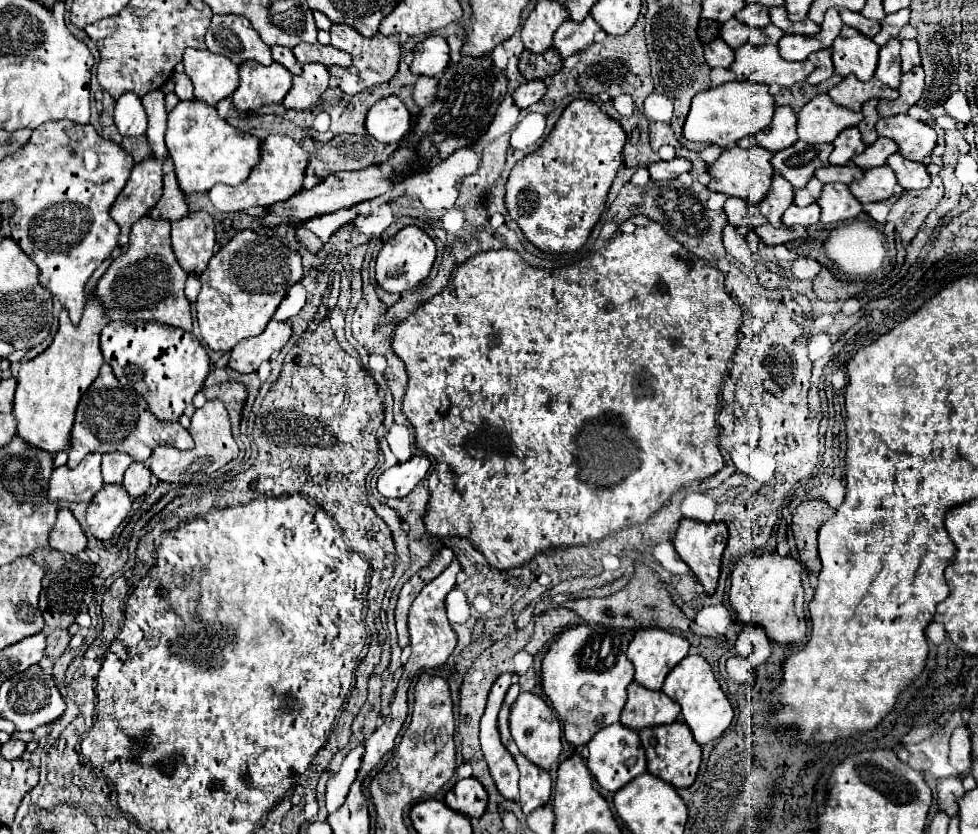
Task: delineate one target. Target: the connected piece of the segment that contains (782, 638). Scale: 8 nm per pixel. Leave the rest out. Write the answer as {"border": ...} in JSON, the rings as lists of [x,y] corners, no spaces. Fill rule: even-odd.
{"border":[[[749,554],[741,558],[731,572],[729,604],[743,624],[761,626],[769,640],[777,644],[803,642],[807,636],[805,614],[803,614],[803,586],[801,586],[801,564],[791,556],[771,554]]]}

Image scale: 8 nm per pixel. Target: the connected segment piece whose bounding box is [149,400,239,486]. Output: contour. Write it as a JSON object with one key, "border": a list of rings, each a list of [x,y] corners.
{"border":[[[209,400],[203,408],[195,410],[195,414],[191,416],[191,426],[189,426],[189,434],[195,442],[195,448],[189,452],[181,452],[169,446],[159,446],[153,450],[151,458],[149,458],[149,470],[163,482],[171,482],[171,484],[185,484],[185,486],[193,486],[193,484],[207,484],[209,486],[209,474],[213,474],[213,468],[221,468],[225,464],[229,464],[231,460],[237,458],[237,444],[231,436],[231,424],[229,424],[229,416],[227,410],[223,406],[221,400]]]}

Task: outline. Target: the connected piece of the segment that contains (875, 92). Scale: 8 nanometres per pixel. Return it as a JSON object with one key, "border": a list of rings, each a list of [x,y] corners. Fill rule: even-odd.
{"border":[[[853,74],[843,78],[841,84],[837,84],[835,88],[829,90],[829,96],[835,104],[845,106],[853,112],[861,110],[861,104],[867,102],[869,98],[885,98],[885,100],[895,100],[899,96],[897,90],[887,88],[885,84],[877,82],[875,78],[871,78],[869,82],[861,82],[857,80]]]}

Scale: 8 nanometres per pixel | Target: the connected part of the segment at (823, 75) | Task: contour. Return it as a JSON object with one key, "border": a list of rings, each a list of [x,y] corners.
{"border":[[[819,50],[809,56],[809,60],[815,64],[815,72],[807,78],[809,84],[819,84],[833,76],[833,62],[831,62],[831,50]]]}

